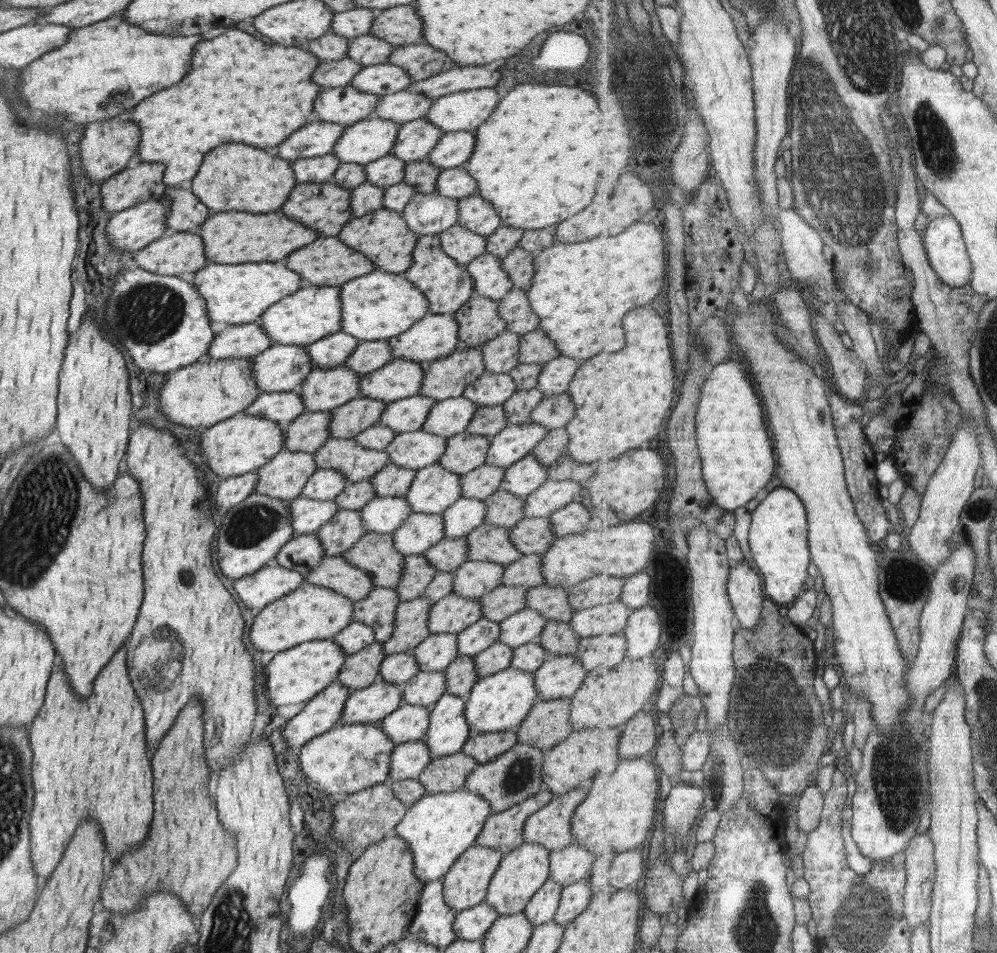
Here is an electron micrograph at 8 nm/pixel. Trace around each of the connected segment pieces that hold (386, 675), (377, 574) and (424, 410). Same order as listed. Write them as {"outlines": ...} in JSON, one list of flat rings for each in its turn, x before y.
{"outlines":[[[411,651,392,654,382,659,379,678,402,686,407,680,418,674,419,664]],[[366,532,341,556,371,574,374,587,392,588,399,583,405,557,394,546,391,533,378,532]],[[421,395,392,401,385,406,378,424,391,428,396,434,414,432,424,426,434,404,438,401]]]}

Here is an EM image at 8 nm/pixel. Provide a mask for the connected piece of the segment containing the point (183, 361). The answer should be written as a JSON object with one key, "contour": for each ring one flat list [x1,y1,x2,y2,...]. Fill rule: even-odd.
{"contour":[[124,268,116,273,110,296,106,300,102,328,105,332,110,332,110,337,120,345,120,349,126,347,138,369,149,373,168,374,181,367,194,364,208,354,207,350,214,336,210,329,205,300,193,284,177,276,161,276,142,269]]}

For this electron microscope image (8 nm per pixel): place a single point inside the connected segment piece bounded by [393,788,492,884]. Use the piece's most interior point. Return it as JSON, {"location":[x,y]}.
{"location":[439,827]}

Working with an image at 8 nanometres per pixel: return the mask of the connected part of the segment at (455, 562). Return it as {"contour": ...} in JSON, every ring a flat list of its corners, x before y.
{"contour":[[465,537,444,538,433,544,423,556,429,560,429,564,438,572,453,572,467,557,467,540]]}

